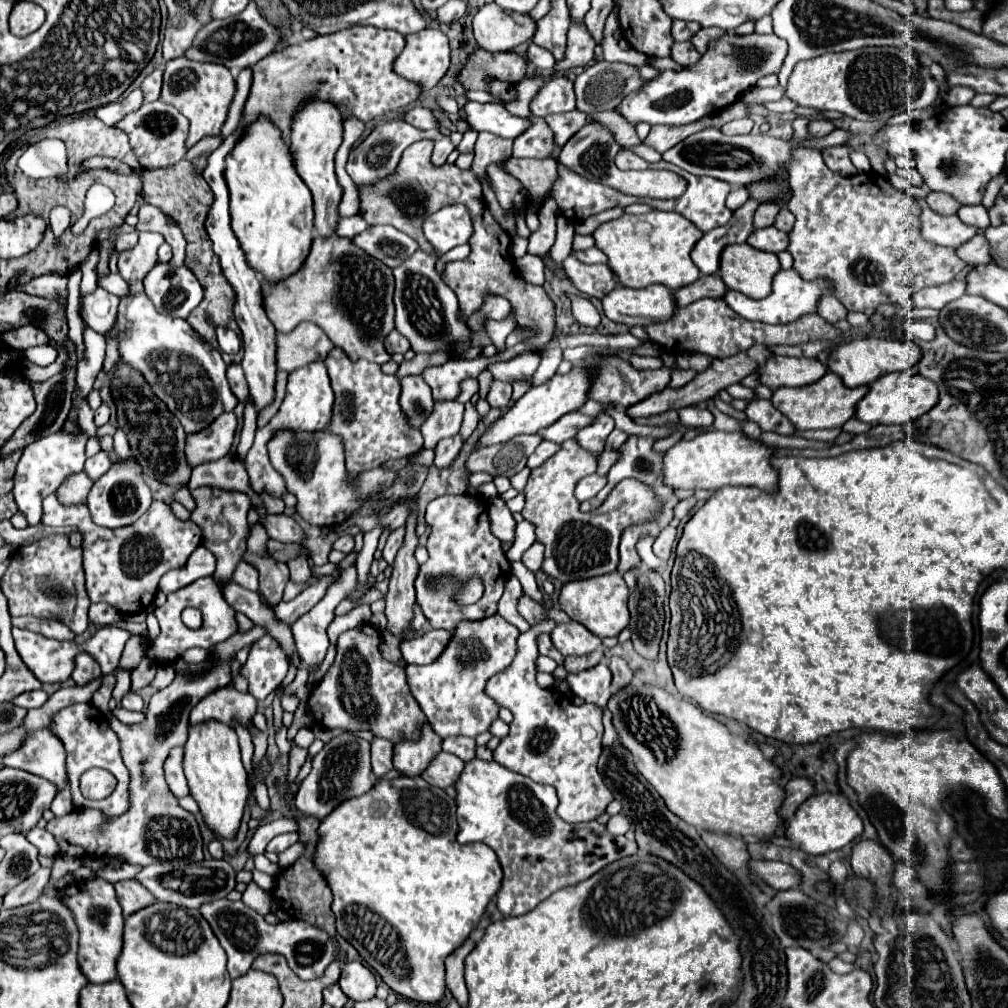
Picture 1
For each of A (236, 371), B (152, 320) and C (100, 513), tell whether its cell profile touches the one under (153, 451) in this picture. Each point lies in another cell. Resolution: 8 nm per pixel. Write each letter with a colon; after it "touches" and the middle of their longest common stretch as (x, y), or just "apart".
A: apart
B: touches (155, 394)
C: touches (139, 466)

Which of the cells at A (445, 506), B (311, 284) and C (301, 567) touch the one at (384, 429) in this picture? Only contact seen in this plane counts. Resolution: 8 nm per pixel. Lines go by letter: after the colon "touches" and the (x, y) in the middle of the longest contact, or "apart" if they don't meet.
A: apart
B: touches (359, 359)
C: apart

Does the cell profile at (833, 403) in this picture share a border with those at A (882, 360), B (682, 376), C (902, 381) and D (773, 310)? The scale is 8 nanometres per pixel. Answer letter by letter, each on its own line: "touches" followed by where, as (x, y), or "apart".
A: touches (842, 381)
B: apart
C: touches (860, 399)
D: apart

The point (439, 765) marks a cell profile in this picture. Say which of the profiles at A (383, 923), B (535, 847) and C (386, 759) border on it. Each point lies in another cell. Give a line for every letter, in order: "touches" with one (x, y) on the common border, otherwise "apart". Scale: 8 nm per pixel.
A: touches (430, 784)
B: touches (460, 774)
C: apart

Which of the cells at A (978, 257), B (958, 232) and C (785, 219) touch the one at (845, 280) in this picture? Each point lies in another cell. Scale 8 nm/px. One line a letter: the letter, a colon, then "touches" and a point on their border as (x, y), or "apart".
A: touches (959, 257)
B: touches (927, 239)
C: touches (794, 217)

